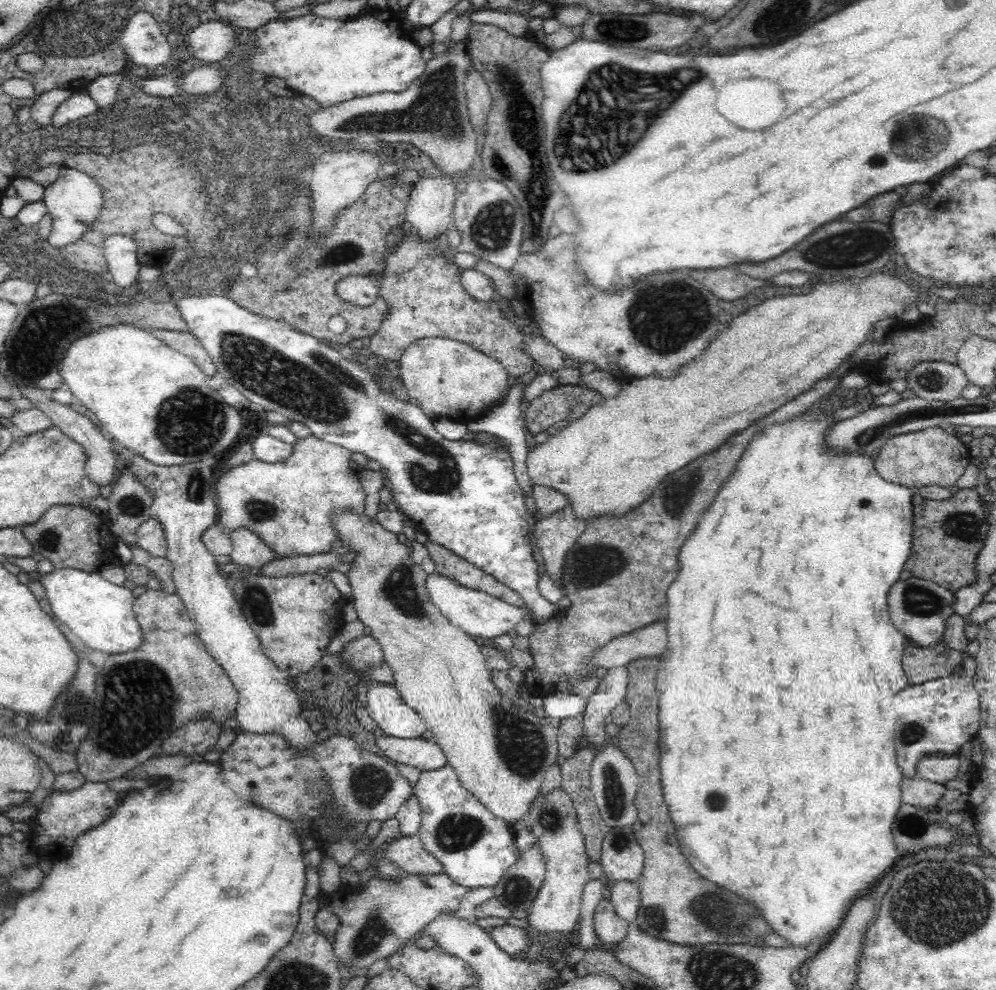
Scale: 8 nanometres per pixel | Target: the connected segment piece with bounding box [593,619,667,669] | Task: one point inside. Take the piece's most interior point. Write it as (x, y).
(651, 641)

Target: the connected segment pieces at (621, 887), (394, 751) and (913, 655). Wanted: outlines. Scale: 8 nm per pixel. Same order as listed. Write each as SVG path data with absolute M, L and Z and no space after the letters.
M622 881L612 884L609 901L618 919L622 919L628 924L636 923L640 899L638 883Z
M384 735L376 738L375 743L389 760L420 771L438 770L447 764L442 749L433 740L426 741L422 737L403 739Z
M907 640L901 661L908 684L917 685L959 673L965 656L966 652L950 648L943 640L928 648Z

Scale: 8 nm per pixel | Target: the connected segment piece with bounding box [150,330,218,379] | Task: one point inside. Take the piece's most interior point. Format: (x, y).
(185, 342)

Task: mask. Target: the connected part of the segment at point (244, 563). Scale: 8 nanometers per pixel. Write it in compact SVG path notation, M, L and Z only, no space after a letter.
M246 528L227 533L233 544L230 562L240 569L261 568L269 561L274 560L271 549L262 543L262 539Z

